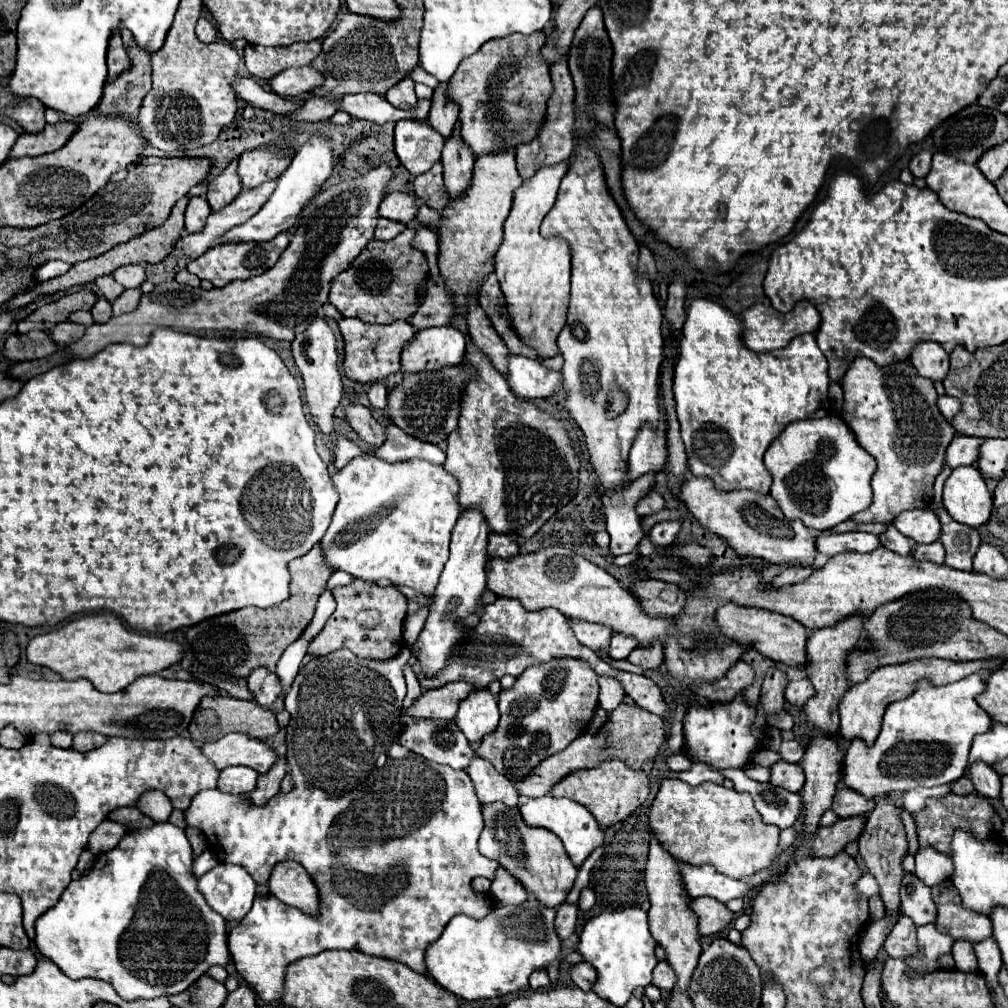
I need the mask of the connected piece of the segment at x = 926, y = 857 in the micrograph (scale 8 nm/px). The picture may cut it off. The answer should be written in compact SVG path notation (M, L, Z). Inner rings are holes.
M919 848L919 852L915 854L915 874L927 886L935 886L953 874L953 864L935 848Z

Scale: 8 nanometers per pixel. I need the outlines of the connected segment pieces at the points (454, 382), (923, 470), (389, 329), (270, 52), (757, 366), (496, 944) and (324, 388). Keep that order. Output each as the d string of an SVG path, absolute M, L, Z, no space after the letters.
M469 362L445 366L435 372L405 372L403 380L389 392L387 400L389 420L403 428L403 432L407 432L409 436L415 436L431 444L441 444L453 430L459 428L461 398L465 386L475 378L477 374Z
M855 356L841 378L843 388L843 422L853 430L859 446L877 460L877 472L873 474L873 502L867 510L851 516L855 524L885 522L891 524L901 512L915 508L929 508L933 500L933 482L943 468L945 450L955 436L955 428L941 416L935 400L937 392L933 382L921 378L911 362L893 362L887 366L875 366L873 360L865 356Z
M343 318L339 322L339 330L345 338L345 360L343 370L351 380L369 384L373 380L385 380L389 374L399 372L401 368L401 352L415 338L417 330L409 320L397 320L391 324L367 324L359 318Z
M319 40L295 42L291 46L277 46L277 48L263 48L261 45L248 43L244 48L244 60L247 70L253 76L261 80L271 80L273 76L291 66L311 64L321 51L322 44Z
M695 298L689 304L687 318L681 330L673 394L691 474L713 480L719 492L753 490L759 494L769 494L771 474L763 464L765 450L787 424L795 420L827 416L827 388L827 358L819 350L815 334L797 336L789 342L789 346L775 352L753 352L745 346L743 324L733 312L707 298Z
M525 900L519 906L493 908L483 920L475 920L459 914L447 924L441 938L427 948L425 962L427 962L429 976L433 976L433 980L445 990L469 1002L497 998L497 996L525 990L529 986L531 972L547 970L549 964L561 960L561 938L555 932L553 918L555 918L555 908L545 908L537 900Z
M317 316L305 332L295 336L291 346L293 346L295 364L297 364L297 368L303 376L309 416L313 418L315 426L321 432L331 434L333 432L333 412L335 412L335 408L337 408L337 404L343 396L343 378L341 378L341 372L339 372L339 364L337 364L339 362L337 338L335 338L333 330L329 328L329 324L325 322L325 318Z

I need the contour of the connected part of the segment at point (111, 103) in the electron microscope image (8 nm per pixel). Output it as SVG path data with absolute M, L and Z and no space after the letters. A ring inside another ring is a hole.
M131 44L129 58L131 68L123 72L115 82L105 86L101 104L97 106L101 114L123 114L137 118L141 100L151 90L151 60L147 52L137 48L137 44Z

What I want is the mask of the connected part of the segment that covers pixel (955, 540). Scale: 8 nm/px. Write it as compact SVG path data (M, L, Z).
M945 508L937 510L939 522L941 522L941 540L945 546L945 566L955 570L971 570L973 556L977 552L977 546L981 542L975 528L969 528L965 524L955 522Z

